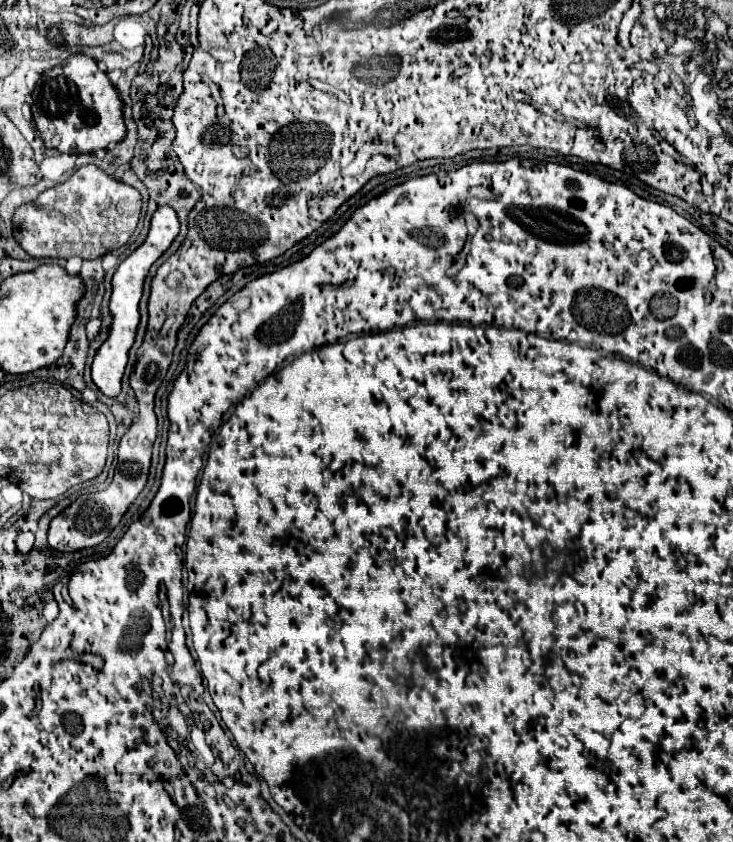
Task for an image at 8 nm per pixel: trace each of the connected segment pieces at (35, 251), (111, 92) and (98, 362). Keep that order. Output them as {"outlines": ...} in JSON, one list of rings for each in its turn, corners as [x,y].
{"outlines":[[[[84,165],[68,181],[46,189],[34,201],[24,203],[16,209],[14,219],[12,219],[14,239],[34,259],[48,259],[48,257],[70,259],[74,255],[78,255],[82,259],[96,259],[112,249],[126,245],[126,241],[130,239],[130,235],[134,233],[134,229],[138,225],[140,207],[142,207],[142,197],[134,187],[106,175],[96,165]]],[[[74,53],[62,65],[44,71],[30,97],[32,121],[44,145],[60,153],[92,153],[94,149],[106,149],[122,141],[126,135],[122,101],[114,85],[106,73],[98,69],[96,61],[82,53]]],[[[168,205],[158,207],[156,213],[152,215],[150,221],[150,231],[146,241],[132,251],[116,269],[114,277],[112,277],[112,295],[110,295],[110,315],[112,315],[112,325],[110,325],[110,335],[106,337],[106,341],[98,347],[94,361],[92,361],[92,381],[96,383],[96,387],[106,395],[106,397],[116,397],[120,393],[120,381],[128,363],[128,351],[134,343],[136,337],[136,327],[140,323],[140,313],[138,313],[138,303],[142,297],[142,287],[144,287],[144,279],[152,267],[152,263],[170,247],[170,243],[176,239],[180,231],[180,223],[176,217],[176,211]]]]}

